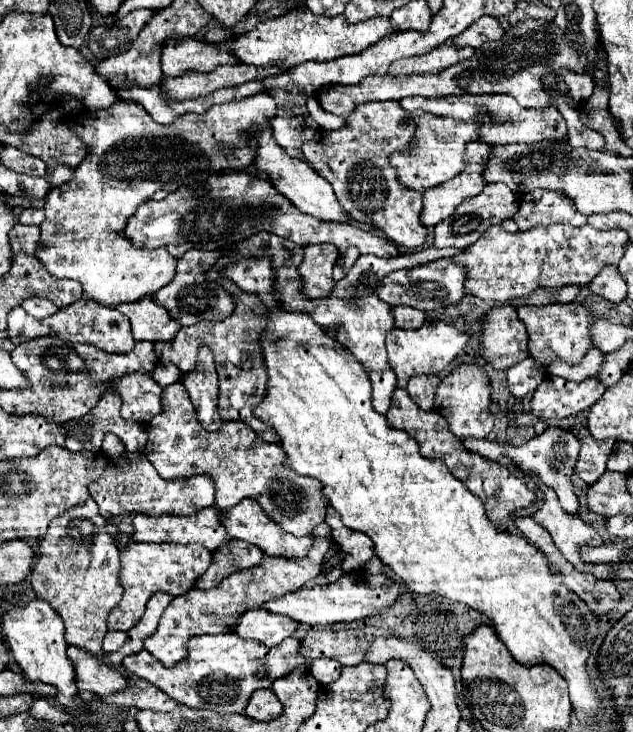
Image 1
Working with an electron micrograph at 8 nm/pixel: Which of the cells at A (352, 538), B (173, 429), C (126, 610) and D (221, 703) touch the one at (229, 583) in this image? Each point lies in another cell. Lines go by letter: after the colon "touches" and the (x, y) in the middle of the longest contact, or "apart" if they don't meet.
A: touches (330, 529)
B: touches (316, 526)
C: touches (185, 593)
D: touches (187, 648)

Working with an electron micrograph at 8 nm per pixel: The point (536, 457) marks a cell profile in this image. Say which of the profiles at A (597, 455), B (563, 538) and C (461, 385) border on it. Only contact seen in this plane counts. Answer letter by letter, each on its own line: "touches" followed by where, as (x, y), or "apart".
A: touches (578, 453)
B: touches (555, 494)
C: touches (474, 437)

